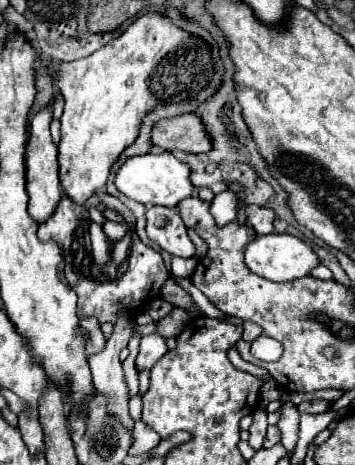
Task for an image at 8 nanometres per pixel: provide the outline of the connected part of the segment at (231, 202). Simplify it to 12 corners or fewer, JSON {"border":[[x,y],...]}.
{"border":[[225,190],[213,198],[217,226],[237,218],[239,194]]}

